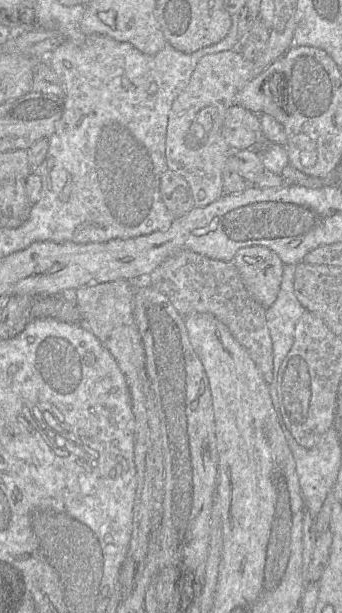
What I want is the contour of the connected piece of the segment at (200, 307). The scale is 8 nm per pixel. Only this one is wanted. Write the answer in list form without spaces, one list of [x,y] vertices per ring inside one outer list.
[[[185,250],[164,260],[148,277],[148,283],[163,293],[182,316],[210,313],[224,323],[247,350],[267,384],[273,382],[273,346],[266,310],[248,293],[241,276],[230,262]]]

